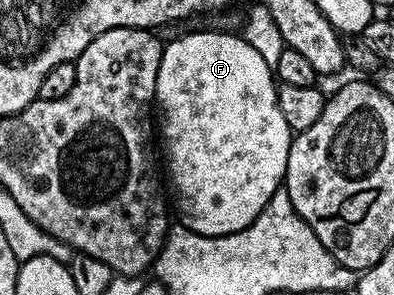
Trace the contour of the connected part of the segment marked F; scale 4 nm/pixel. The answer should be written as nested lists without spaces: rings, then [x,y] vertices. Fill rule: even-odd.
[[[238,32],[187,33],[163,46],[155,105],[158,128],[163,128],[163,153],[175,188],[173,205],[179,208],[178,220],[206,237],[229,235],[249,227],[283,185],[293,136],[285,115],[281,115],[273,66],[265,63]]]

